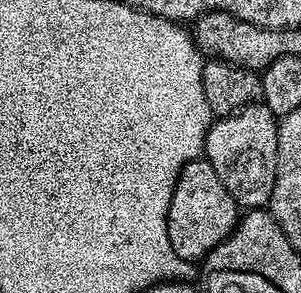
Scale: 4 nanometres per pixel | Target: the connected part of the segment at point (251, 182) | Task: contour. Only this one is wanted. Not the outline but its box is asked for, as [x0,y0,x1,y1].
[204,102,278,210]

